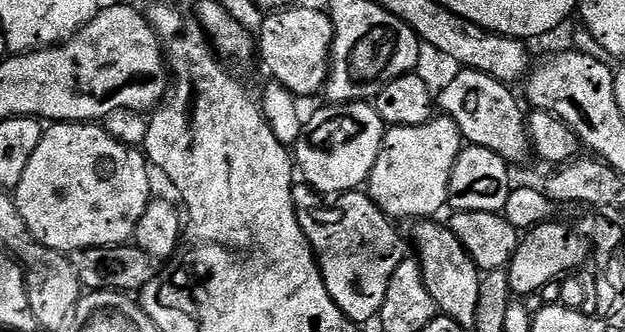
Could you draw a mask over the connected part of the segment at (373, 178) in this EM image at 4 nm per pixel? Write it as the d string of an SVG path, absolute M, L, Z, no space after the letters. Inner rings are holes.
M434 115L430 121L419 127L394 125L386 128L379 159L367 182L371 200L390 219L413 217L412 219L433 219L437 212L449 204L451 171L461 154L463 138L459 127L444 115Z

